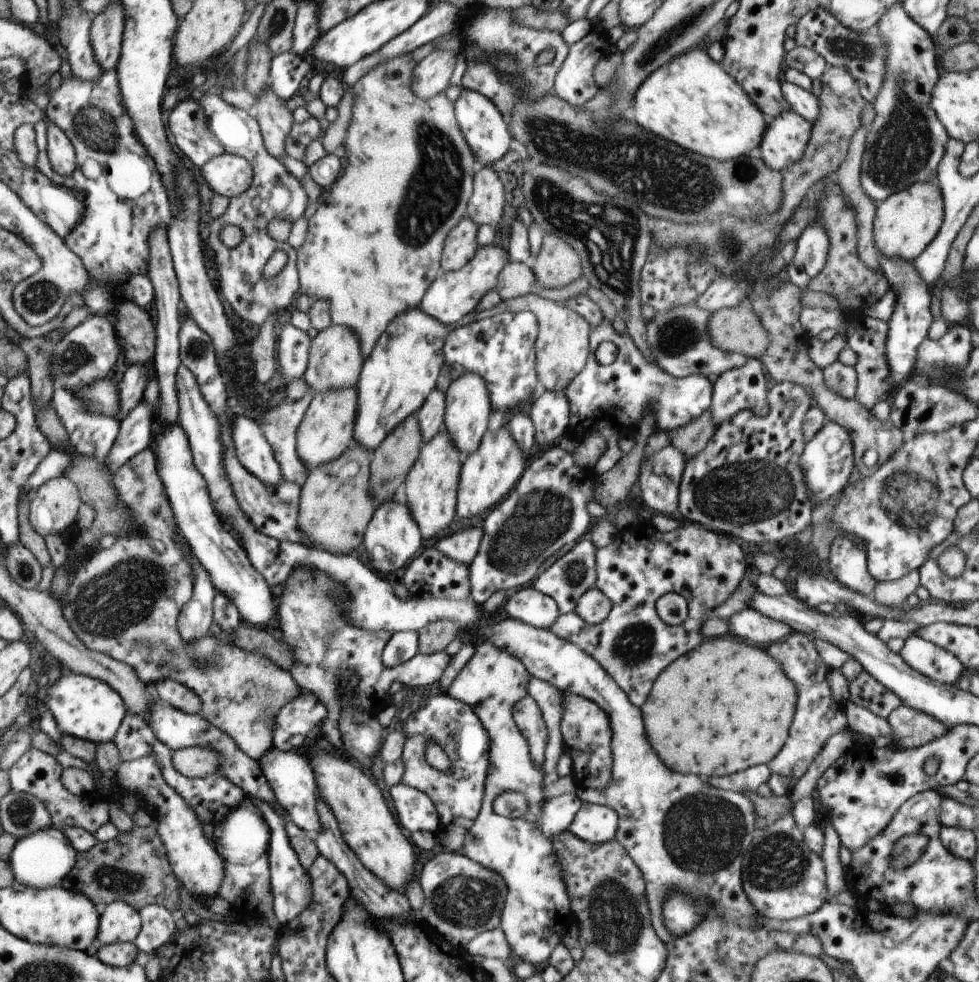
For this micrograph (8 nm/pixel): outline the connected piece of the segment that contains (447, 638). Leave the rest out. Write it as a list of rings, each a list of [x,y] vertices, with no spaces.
[[[451,620],[447,622],[431,622],[429,626],[421,628],[417,632],[419,636],[419,648],[417,654],[437,654],[447,648],[447,644],[459,636],[459,626]]]

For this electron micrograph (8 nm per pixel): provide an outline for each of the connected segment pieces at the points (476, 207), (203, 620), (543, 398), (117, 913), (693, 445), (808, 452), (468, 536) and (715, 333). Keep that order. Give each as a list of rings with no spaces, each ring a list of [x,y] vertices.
[[[481,168],[473,176],[473,194],[467,202],[467,218],[479,226],[497,228],[503,216],[505,190],[499,176],[489,168]]]
[[[175,526],[173,530],[175,530],[175,534],[173,534],[175,544],[179,548],[183,546],[181,552],[185,552],[185,560],[187,560],[187,564],[191,564],[191,570],[193,570],[193,596],[181,608],[179,618],[177,618],[177,626],[179,626],[181,638],[185,642],[193,642],[193,640],[199,640],[201,636],[205,636],[211,622],[213,622],[213,600],[215,600],[217,590],[215,590],[205,566],[197,564],[193,552],[185,544],[187,540],[179,532],[179,528]]]
[[[543,392],[529,408],[539,444],[557,446],[559,438],[569,430],[569,400],[565,392]]]
[[[113,902],[101,912],[99,936],[97,936],[99,946],[133,942],[139,932],[141,932],[141,918],[133,906],[125,902]]]
[[[707,410],[695,422],[669,432],[669,440],[671,440],[671,446],[675,446],[683,454],[685,462],[689,462],[693,456],[697,456],[707,446],[713,434],[715,434],[715,426],[711,420],[711,412]]]
[[[825,420],[823,428],[809,442],[805,442],[799,466],[801,466],[805,490],[807,490],[807,496],[809,496],[811,504],[813,504],[813,508],[825,504],[827,500],[831,500],[831,496],[839,494],[847,486],[849,474],[851,474],[851,470],[855,466],[853,440],[849,438],[849,432],[843,426]]]
[[[469,528],[463,532],[455,532],[443,540],[437,540],[433,546],[437,550],[441,550],[441,554],[445,554],[447,558],[469,568],[473,558],[477,556],[477,550],[481,546],[481,538],[483,538],[483,530]]]
[[[745,300],[739,306],[721,308],[715,314],[709,314],[703,330],[709,336],[713,348],[753,360],[759,360],[769,346],[769,332],[765,332],[759,318]]]

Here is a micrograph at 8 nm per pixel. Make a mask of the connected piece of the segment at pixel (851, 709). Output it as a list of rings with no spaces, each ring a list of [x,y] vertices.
[[[849,698],[843,704],[845,706],[845,726],[853,734],[863,734],[863,736],[889,736],[893,740],[893,732],[887,724],[887,718],[875,716],[869,710],[853,704]]]

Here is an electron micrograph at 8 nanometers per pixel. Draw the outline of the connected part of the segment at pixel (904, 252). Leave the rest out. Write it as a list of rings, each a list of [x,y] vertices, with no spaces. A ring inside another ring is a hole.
[[[917,182],[897,194],[891,194],[875,208],[873,244],[881,258],[913,262],[917,256],[921,256],[927,244],[933,242],[943,222],[943,198],[935,184],[937,182]]]

